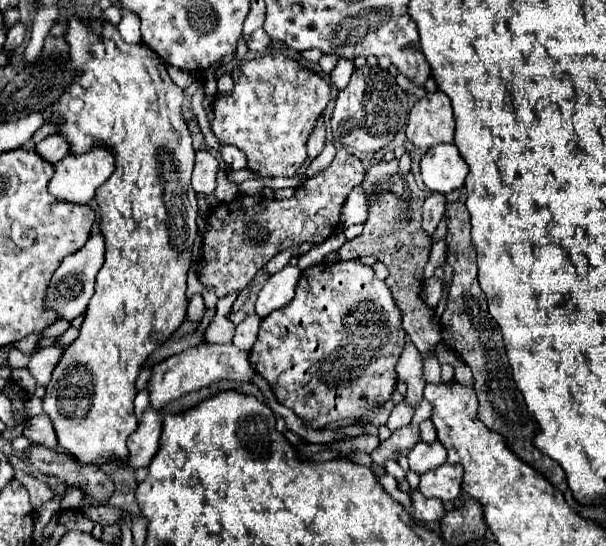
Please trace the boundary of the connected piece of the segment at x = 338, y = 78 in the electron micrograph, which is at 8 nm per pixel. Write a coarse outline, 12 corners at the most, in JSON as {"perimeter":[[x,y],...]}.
{"perimeter":[[340,59],[330,81],[336,89],[344,89],[354,71],[352,61]]}

